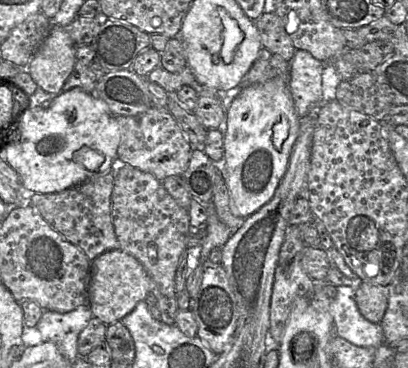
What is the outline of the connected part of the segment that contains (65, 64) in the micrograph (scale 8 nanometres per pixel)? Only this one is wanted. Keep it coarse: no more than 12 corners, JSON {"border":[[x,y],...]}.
{"border":[[53,25],[27,65],[39,88],[62,90],[76,63],[68,31]]}

